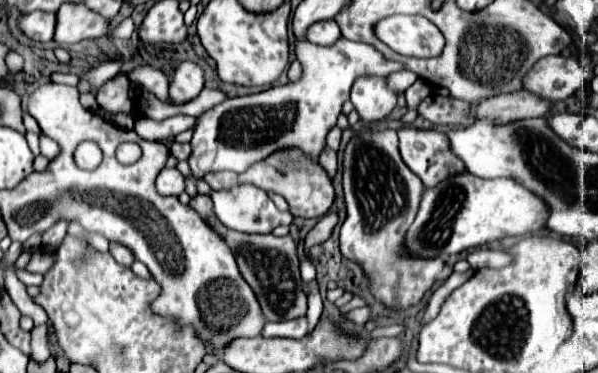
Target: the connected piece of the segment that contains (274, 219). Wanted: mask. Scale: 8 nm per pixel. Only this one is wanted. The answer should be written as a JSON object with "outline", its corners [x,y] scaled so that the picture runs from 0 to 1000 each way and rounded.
{"outline":[[[396,499],[390,509],[366,509],[353,520],[356,547],[360,547],[360,574],[363,584],[386,617],[410,622],[410,627],[450,627],[457,622],[467,601],[487,601],[490,579],[487,568],[470,568],[463,552],[453,542],[446,515],[426,504],[426,499]]]}

